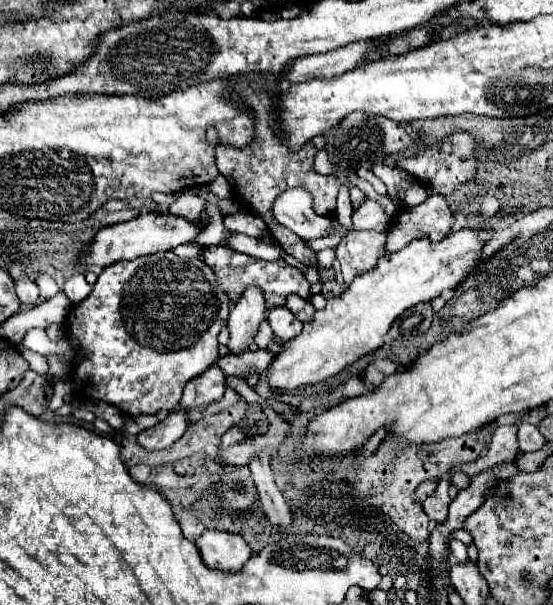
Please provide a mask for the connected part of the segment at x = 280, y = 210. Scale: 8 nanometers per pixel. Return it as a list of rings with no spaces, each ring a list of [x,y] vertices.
[[[288,189],[280,193],[272,205],[272,215],[280,225],[288,227],[304,241],[324,237],[338,225],[336,221],[314,213],[312,195],[304,189]]]

